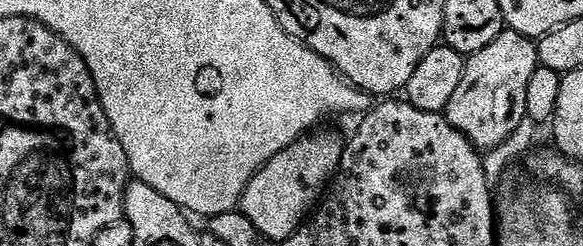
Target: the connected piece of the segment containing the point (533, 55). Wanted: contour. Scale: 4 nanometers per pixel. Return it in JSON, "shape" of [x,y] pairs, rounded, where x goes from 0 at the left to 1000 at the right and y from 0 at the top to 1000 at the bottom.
{"shape":[[[866,114],[840,191],[827,191],[827,207],[808,220],[798,244],[792,354],[779,370],[765,472],[770,500],[818,610],[835,614],[864,589],[904,480],[902,354],[909,354],[909,305],[916,305],[926,264],[919,187],[914,154]]]}

